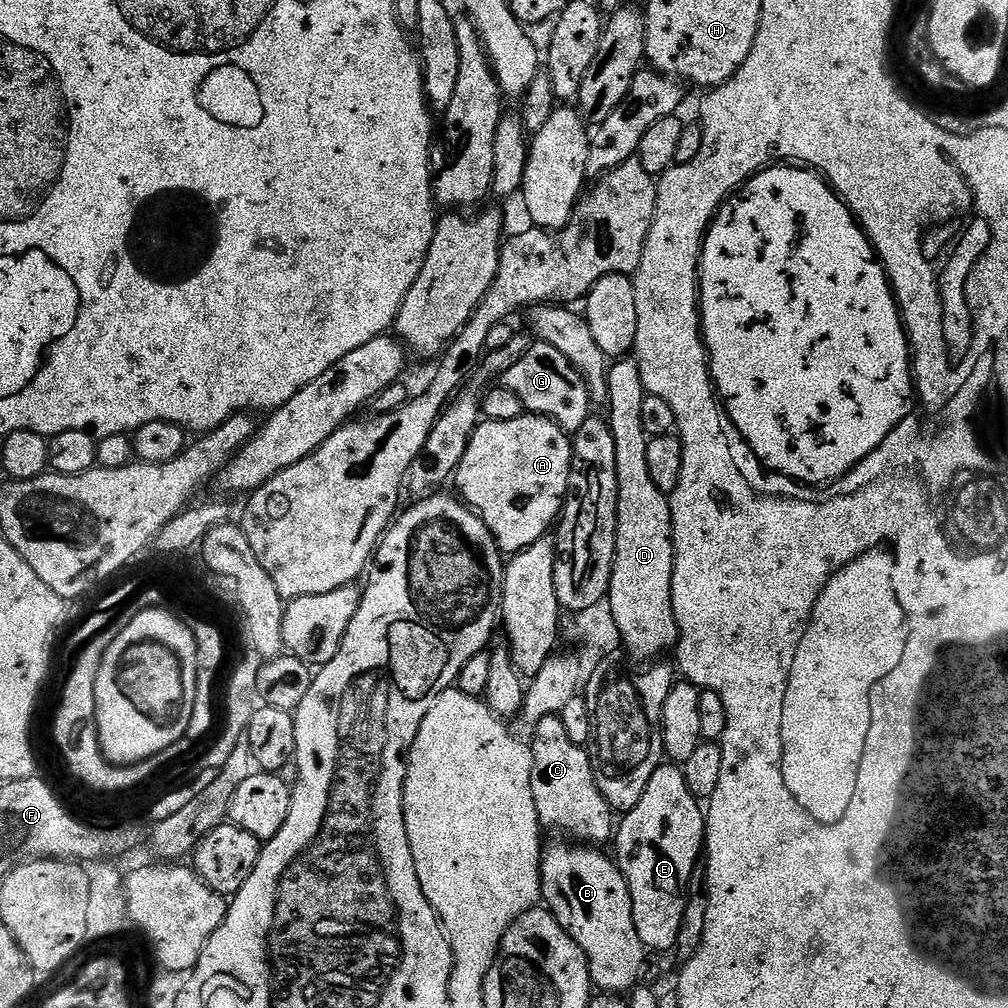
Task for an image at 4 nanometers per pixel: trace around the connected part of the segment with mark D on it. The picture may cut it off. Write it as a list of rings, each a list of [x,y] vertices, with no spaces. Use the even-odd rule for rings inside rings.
[[[620,358],[615,361],[608,369],[608,402],[606,405],[606,419],[610,430],[614,434],[614,462],[618,470],[618,506],[616,507],[616,553],[614,554],[614,566],[612,567],[612,577],[610,578],[610,586],[608,587],[608,595],[606,599],[613,610],[614,621],[617,622],[618,634],[620,635],[620,643],[626,649],[629,657],[637,656],[637,661],[652,662],[663,652],[671,653],[676,647],[676,643],[680,640],[680,627],[676,621],[674,614],[674,606],[672,605],[672,579],[674,578],[674,542],[672,541],[672,505],[669,497],[662,490],[658,490],[658,486],[654,486],[654,478],[650,478],[650,465],[646,463],[646,446],[648,445],[649,436],[646,430],[642,430],[642,402],[646,393],[642,386],[642,374],[638,370],[635,359]]]

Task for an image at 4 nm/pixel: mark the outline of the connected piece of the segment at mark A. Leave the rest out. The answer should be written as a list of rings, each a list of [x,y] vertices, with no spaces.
[[[525,414],[510,422],[484,420],[479,424],[470,438],[470,446],[466,446],[466,454],[462,454],[454,485],[459,499],[484,519],[501,553],[515,554],[545,539],[551,533],[548,532],[551,528],[553,531],[564,510],[571,473],[572,442],[569,433],[544,416]]]

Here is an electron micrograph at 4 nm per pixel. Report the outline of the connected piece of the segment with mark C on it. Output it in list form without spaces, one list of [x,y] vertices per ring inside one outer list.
[[[559,715],[535,721],[530,739],[534,806],[545,829],[565,832],[565,837],[588,846],[604,846],[614,836],[614,810],[598,790],[592,773],[592,757],[581,745],[570,742]]]

